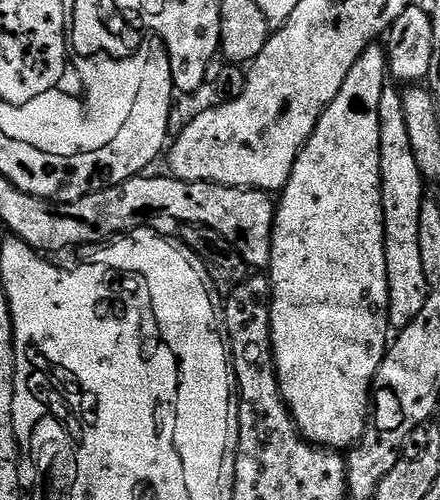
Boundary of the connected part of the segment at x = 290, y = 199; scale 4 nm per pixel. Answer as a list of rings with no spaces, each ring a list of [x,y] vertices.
[[[375,43],[362,52],[360,59],[352,63],[352,71],[344,79],[344,87],[332,99],[330,106],[316,123],[306,146],[300,151],[292,167],[292,175],[286,188],[281,190],[274,215],[274,234],[268,276],[270,278],[270,342],[274,348],[274,369],[278,373],[278,386],[286,400],[291,417],[299,433],[312,445],[331,451],[346,451],[358,444],[366,433],[366,423],[372,408],[374,376],[388,348],[388,271],[384,247],[384,215],[382,214],[382,172],[380,171],[380,99],[388,84],[388,53],[381,44]]]

